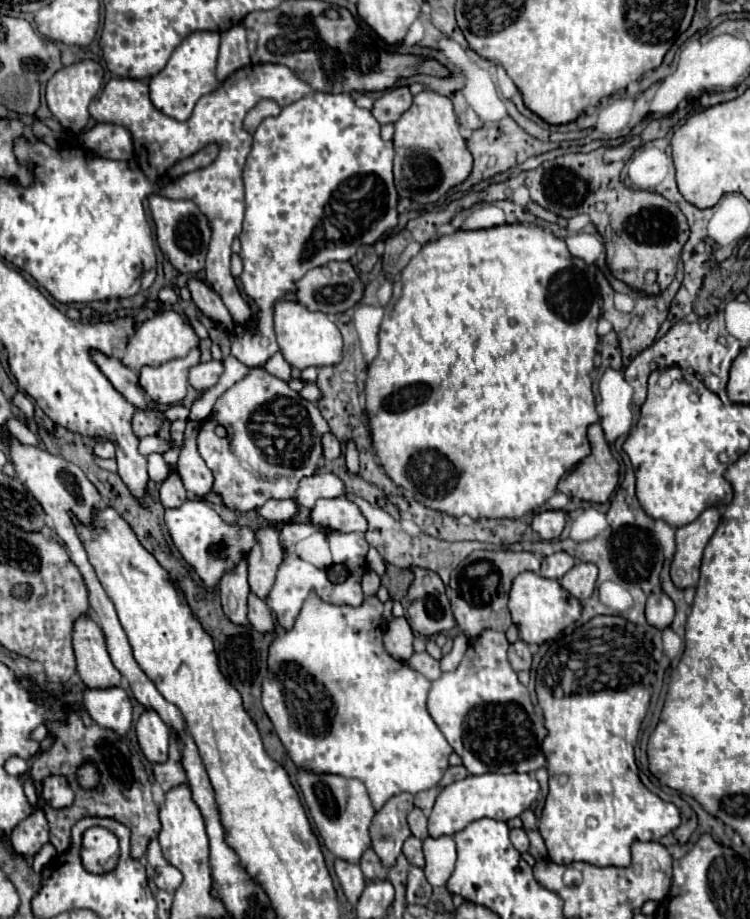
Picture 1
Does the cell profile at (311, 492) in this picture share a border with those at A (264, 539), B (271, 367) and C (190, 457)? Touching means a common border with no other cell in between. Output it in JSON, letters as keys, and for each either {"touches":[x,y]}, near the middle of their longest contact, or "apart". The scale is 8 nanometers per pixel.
{"A":"apart","B":"apart","C":"apart"}

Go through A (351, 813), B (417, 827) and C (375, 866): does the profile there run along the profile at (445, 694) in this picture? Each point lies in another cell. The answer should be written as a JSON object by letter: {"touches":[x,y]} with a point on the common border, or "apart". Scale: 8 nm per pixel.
{"A":"apart","B":"apart","C":"apart"}

